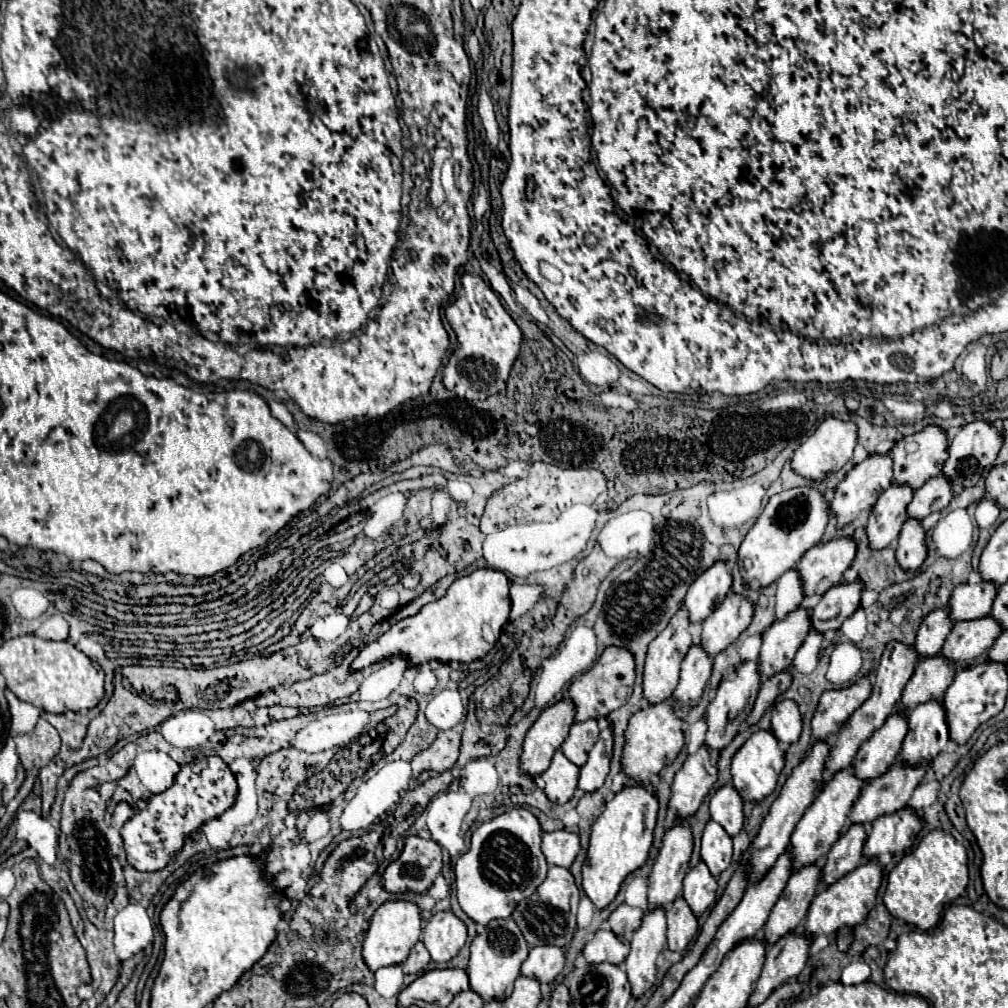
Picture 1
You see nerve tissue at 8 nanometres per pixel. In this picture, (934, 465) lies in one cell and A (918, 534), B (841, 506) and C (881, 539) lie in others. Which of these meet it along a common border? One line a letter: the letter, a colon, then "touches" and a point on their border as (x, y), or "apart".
A: apart
B: touches (892, 467)
C: touches (904, 484)

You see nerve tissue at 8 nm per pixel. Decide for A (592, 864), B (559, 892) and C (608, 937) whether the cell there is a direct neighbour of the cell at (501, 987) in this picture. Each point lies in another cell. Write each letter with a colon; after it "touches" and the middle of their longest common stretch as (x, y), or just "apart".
A: apart
B: touches (520, 931)
C: apart

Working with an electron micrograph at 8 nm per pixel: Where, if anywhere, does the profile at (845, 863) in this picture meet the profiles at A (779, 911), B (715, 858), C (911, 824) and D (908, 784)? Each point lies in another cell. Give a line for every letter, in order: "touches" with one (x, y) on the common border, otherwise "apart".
A: touches (819, 876)
B: apart
C: touches (865, 842)
D: touches (860, 823)

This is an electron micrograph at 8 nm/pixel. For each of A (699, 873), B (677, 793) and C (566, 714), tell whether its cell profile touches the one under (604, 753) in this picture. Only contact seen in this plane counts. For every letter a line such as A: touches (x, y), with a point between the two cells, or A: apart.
A: apart
B: apart
C: apart

